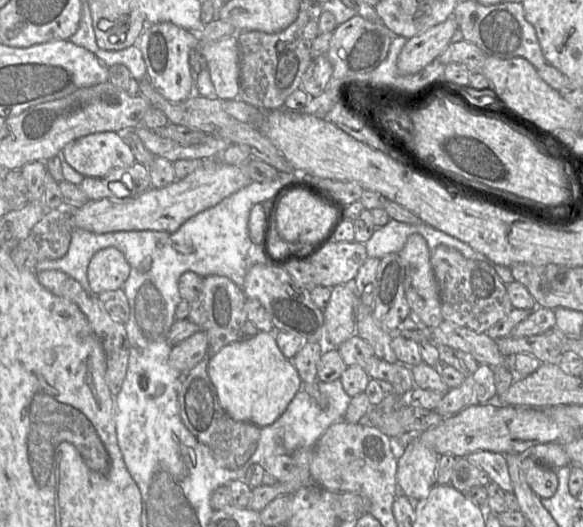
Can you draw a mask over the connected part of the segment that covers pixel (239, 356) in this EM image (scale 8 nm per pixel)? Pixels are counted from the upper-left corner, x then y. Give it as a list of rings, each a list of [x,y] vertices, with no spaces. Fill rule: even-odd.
[[[259,331],[251,338],[224,346],[211,358],[208,374],[224,411],[236,421],[253,421],[261,428],[274,423],[302,389],[292,360],[283,355],[276,343],[275,331]]]

